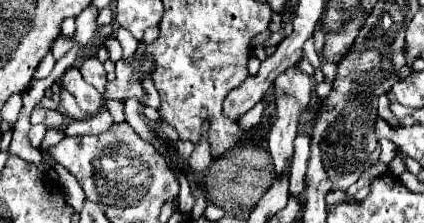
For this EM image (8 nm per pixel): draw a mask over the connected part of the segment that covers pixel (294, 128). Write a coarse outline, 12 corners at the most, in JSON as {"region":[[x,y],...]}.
{"region":[[298,64],[276,78],[268,148],[276,176],[290,168],[312,78]]}

